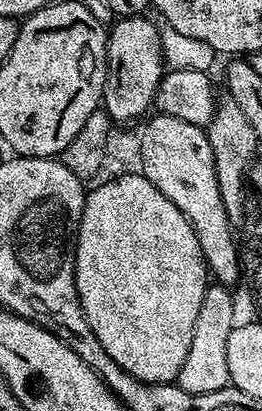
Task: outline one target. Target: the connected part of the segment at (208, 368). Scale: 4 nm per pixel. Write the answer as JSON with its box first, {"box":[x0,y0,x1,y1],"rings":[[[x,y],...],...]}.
{"box":[176,282,236,394],"rings":[[[214,282],[207,287],[204,298],[200,302],[200,314],[196,314],[196,326],[192,330],[192,346],[188,350],[188,358],[184,358],[184,366],[180,366],[176,381],[178,387],[188,394],[212,394],[230,384],[230,375],[228,374],[228,334],[232,334],[236,323],[234,300],[230,297],[230,292],[229,287]]]}

